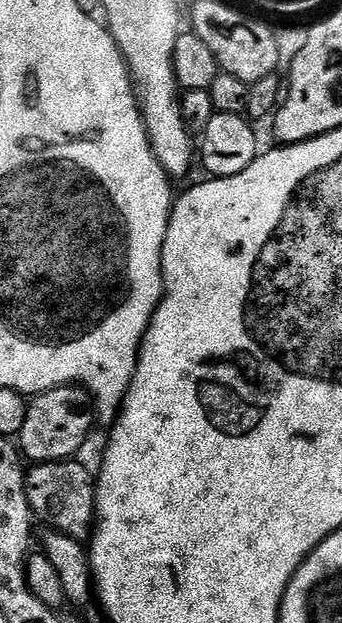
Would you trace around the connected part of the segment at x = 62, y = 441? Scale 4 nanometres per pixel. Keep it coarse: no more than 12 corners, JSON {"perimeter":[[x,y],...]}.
{"perimeter":[[78,385],[29,400],[16,443],[31,464],[64,463],[96,412]]}

